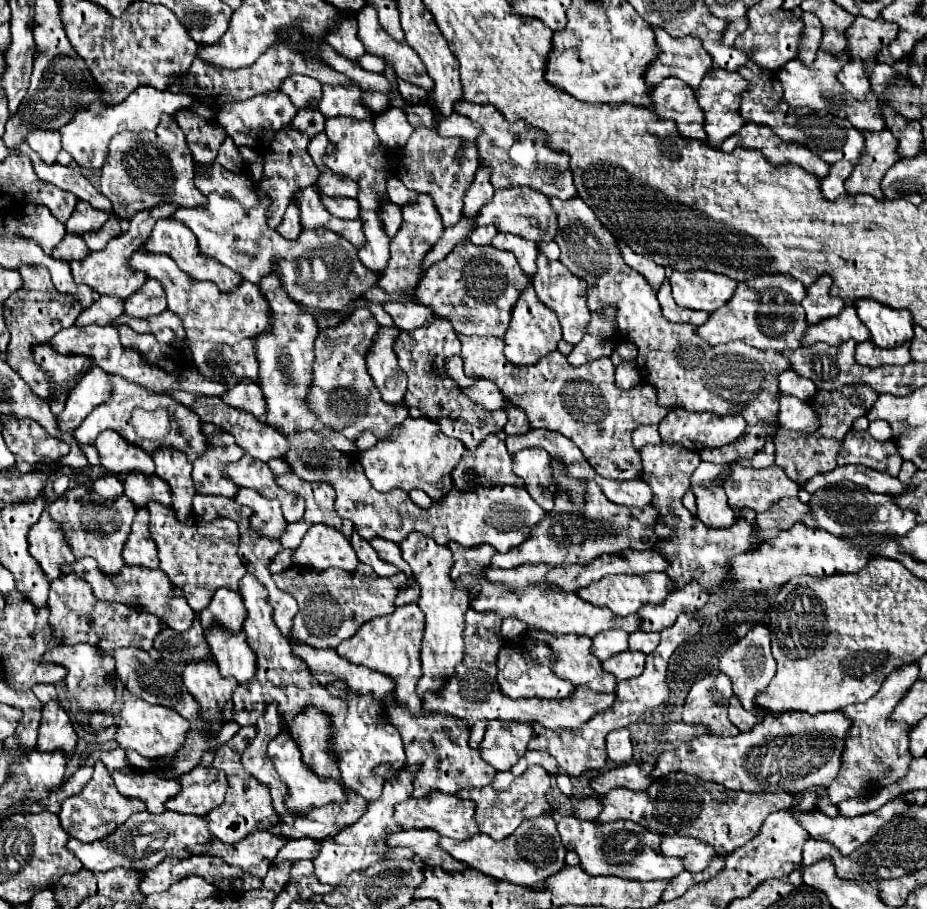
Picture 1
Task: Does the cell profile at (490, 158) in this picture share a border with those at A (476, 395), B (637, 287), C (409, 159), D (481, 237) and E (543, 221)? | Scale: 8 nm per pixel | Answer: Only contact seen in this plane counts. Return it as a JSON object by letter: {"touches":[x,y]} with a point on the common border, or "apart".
{"A":"apart","B":{"touches":[562,199]},"C":{"touches":[476,155]},"D":"apart","E":{"touches":[525,185]}}

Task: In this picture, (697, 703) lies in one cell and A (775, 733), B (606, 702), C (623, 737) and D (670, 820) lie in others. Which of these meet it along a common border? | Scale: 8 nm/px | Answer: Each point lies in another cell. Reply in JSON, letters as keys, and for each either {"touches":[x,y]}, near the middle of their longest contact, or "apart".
{"A":{"touches":[722,735]},"B":"apart","C":"apart","D":"apart"}

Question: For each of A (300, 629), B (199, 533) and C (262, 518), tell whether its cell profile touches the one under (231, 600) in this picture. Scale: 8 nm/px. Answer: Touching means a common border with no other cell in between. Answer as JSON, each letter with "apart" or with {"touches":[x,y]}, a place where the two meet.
{"A":"apart","B":{"touches":[215,592]},"C":"apart"}

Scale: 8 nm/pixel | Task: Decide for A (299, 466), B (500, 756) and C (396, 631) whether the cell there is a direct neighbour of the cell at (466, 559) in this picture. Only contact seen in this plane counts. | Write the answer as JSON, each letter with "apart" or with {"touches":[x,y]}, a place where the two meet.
{"A":{"touches":[471,546]},"B":"apart","C":"apart"}

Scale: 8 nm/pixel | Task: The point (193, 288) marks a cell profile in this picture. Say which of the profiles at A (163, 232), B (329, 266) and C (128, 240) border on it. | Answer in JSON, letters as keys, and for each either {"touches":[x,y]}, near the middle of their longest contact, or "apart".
{"A":{"touches":[192,277]},"B":{"touches":[251,281]},"C":{"touches":[136,269]}}

